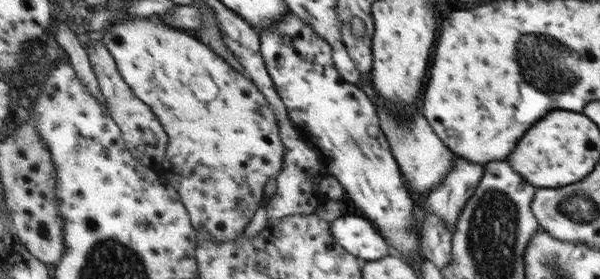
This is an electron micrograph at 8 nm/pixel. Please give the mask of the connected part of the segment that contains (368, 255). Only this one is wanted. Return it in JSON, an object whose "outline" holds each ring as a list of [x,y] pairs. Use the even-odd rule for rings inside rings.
{"outline":[[[347,212],[330,223],[331,236],[347,251],[356,256],[362,262],[379,260],[387,256],[387,244],[385,238],[381,238],[365,216],[359,218],[359,214],[347,214]]]}

